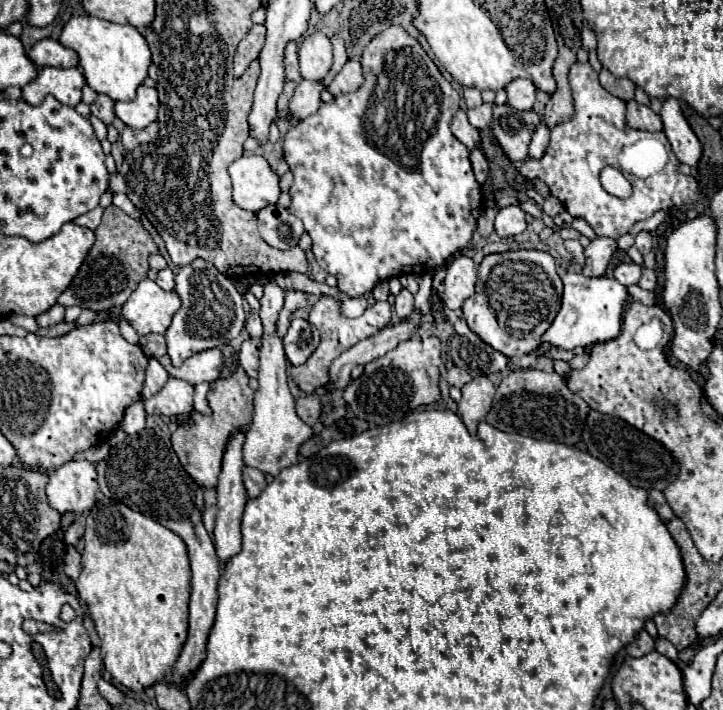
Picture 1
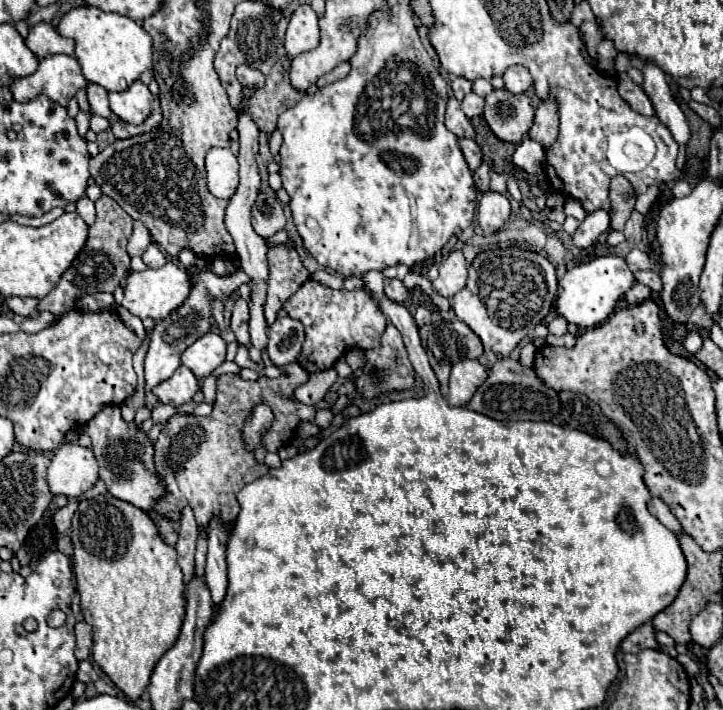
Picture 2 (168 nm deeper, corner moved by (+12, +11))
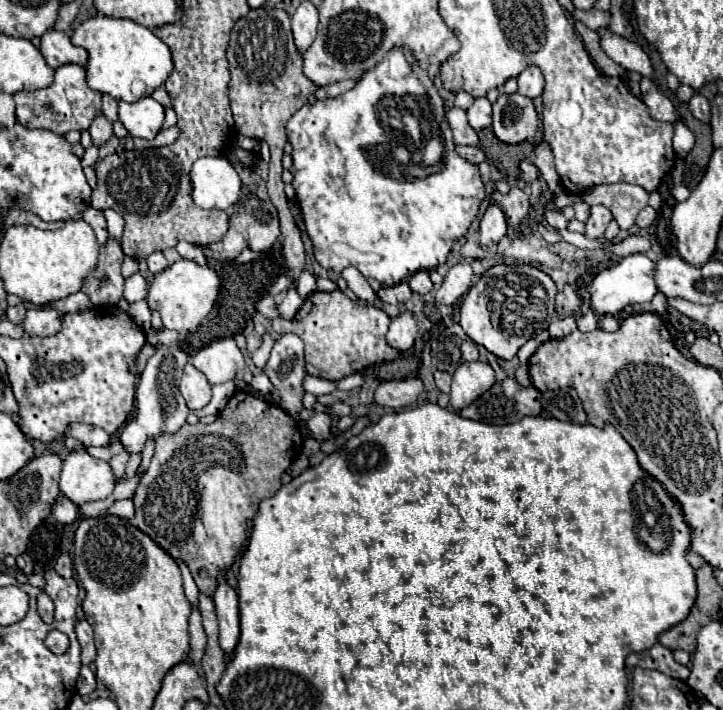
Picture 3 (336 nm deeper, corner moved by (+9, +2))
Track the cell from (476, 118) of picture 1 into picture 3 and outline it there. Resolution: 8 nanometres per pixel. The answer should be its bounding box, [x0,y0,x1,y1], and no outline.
[467,97,491,131]

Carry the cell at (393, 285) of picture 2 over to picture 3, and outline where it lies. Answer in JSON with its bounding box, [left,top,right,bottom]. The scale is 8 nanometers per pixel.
[377,281,411,305]

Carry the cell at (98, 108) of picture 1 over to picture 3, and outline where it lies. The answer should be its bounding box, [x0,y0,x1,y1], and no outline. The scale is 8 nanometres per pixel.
[103,95,117,121]

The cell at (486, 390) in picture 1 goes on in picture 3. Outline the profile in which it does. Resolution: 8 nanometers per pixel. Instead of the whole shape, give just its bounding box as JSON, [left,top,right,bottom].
[451,361,495,411]

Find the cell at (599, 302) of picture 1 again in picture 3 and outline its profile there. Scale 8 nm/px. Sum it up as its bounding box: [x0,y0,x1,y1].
[587,253,657,315]

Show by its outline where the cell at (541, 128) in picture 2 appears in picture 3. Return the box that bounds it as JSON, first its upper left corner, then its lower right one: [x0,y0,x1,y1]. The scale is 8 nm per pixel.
[529,143,563,195]

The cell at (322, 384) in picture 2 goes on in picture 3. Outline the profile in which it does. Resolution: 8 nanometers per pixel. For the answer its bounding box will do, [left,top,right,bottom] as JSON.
[307,413,331,443]

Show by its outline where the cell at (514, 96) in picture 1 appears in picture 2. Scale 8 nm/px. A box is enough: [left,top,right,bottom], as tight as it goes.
[502,66,532,94]

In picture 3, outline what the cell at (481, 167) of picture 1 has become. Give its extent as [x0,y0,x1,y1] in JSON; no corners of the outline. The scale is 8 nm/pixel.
[455,145,485,165]

